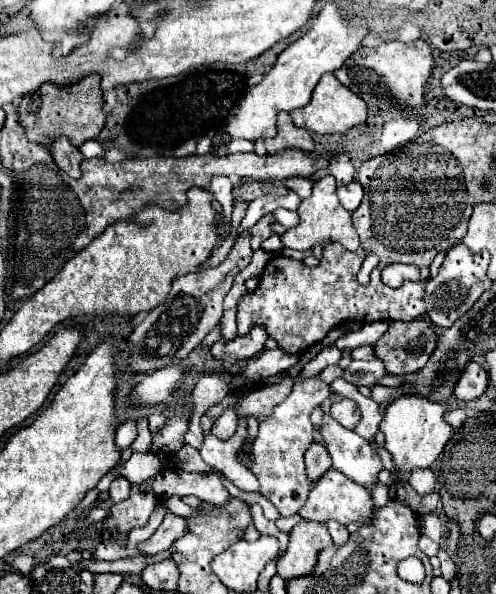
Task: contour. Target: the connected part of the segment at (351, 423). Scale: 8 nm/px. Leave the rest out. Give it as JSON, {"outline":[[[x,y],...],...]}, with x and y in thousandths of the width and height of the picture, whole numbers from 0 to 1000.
{"outline":[[[698,668],[669,678],[665,699],[669,699],[681,712],[690,712],[694,719],[702,719],[702,722],[714,722],[718,712],[726,709],[726,689],[722,689],[722,682],[718,682],[710,672],[698,672]]]}

